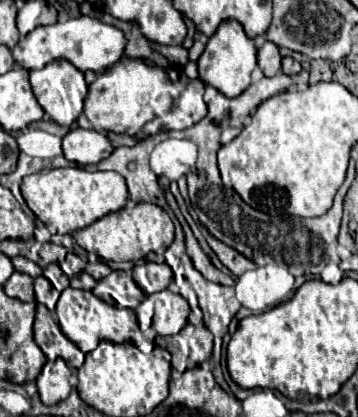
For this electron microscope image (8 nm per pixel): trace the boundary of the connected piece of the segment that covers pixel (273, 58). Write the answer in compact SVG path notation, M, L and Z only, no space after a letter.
M266 42L262 50L258 50L258 66L266 76L276 76L282 68L282 54L274 42Z

